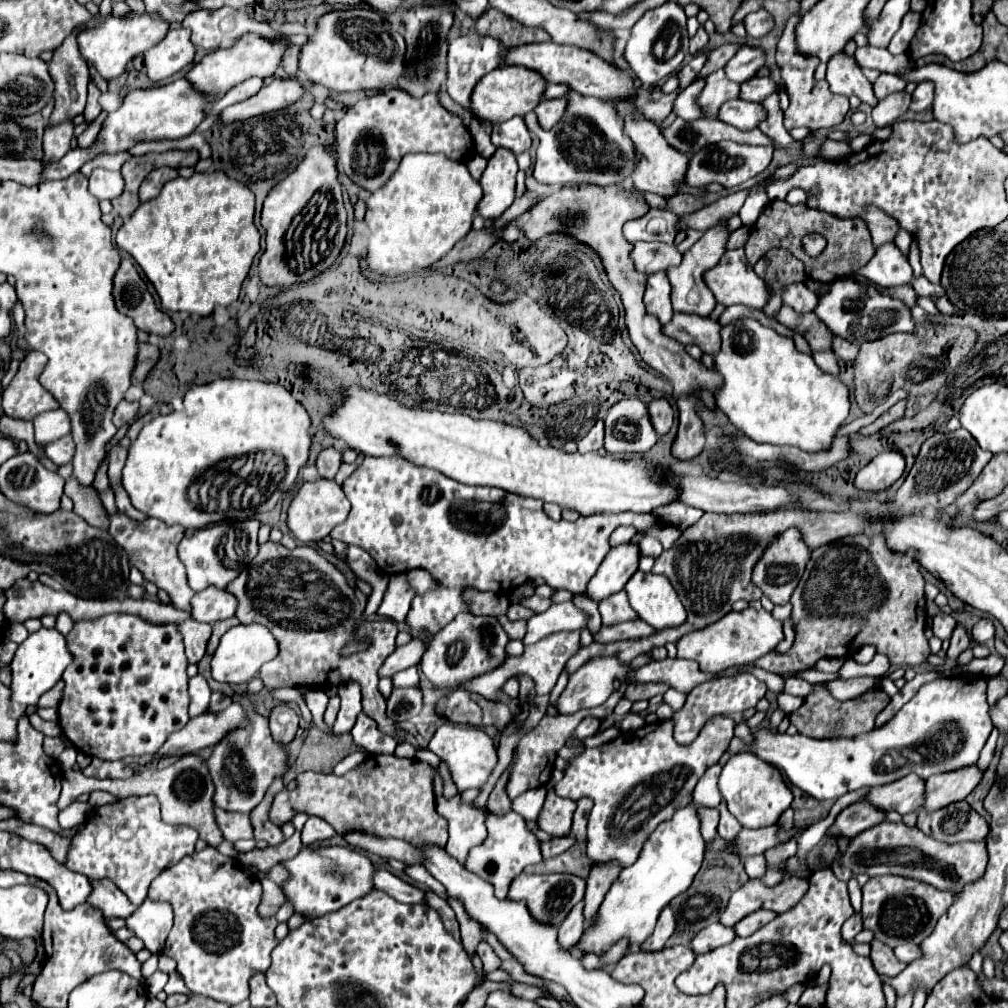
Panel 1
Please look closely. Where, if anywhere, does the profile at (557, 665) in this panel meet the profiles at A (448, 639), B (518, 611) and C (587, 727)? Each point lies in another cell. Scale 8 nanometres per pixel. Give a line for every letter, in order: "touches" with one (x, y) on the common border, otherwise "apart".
A: touches (483, 673)
B: apart
C: apart

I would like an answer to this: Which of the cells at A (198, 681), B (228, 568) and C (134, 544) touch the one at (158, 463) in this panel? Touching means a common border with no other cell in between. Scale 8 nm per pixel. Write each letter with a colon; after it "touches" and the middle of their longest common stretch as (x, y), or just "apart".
A: apart
B: touches (209, 525)
C: touches (158, 520)

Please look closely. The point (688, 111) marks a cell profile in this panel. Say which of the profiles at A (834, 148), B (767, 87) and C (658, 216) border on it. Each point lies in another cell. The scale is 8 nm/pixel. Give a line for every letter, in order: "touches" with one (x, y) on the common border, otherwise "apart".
A: apart
B: apart
C: apart

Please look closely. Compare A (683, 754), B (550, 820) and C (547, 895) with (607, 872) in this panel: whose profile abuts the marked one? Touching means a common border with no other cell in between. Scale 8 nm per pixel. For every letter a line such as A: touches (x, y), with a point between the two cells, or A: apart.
A: touches (608, 863)
B: apart
C: touches (584, 890)

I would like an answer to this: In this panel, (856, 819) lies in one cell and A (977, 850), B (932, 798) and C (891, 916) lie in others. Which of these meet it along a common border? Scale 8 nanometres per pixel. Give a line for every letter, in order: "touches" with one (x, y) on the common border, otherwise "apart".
A: touches (866, 829)
B: apart
C: apart

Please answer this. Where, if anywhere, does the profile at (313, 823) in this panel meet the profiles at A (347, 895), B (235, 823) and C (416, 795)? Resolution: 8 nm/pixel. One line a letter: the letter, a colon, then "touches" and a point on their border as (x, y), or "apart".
A: touches (311, 845)
B: apart
C: touches (326, 822)

